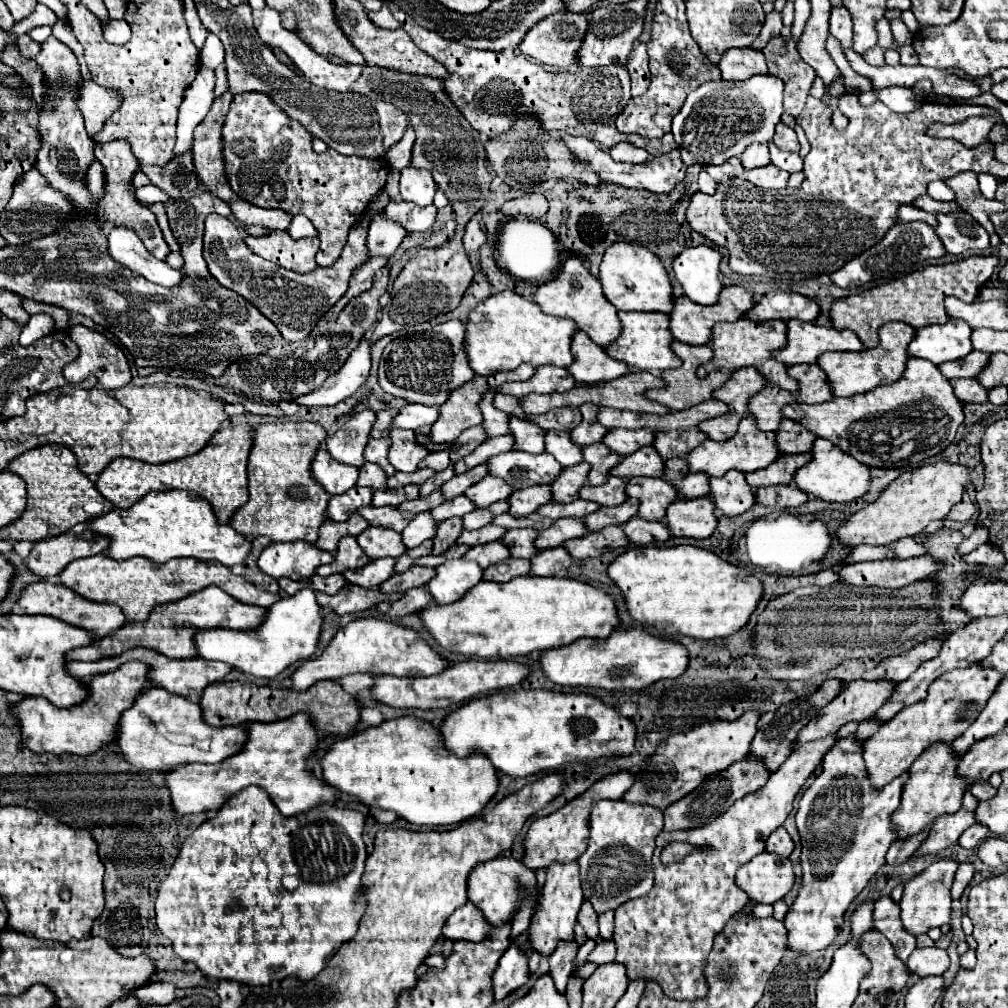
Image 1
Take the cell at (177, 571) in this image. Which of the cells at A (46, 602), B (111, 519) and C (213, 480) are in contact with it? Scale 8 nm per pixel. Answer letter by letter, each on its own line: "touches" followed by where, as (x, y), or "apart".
A: touches (94, 600)
B: touches (168, 560)
C: apart

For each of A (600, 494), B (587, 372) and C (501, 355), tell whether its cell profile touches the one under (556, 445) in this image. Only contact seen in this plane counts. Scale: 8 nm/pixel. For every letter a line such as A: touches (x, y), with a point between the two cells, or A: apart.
A: apart
B: apart
C: apart

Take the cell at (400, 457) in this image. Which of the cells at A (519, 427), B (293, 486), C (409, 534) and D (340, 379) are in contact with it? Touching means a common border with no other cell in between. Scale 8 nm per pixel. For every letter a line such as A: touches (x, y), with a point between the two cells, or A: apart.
A: apart
B: apart
C: apart
D: apart

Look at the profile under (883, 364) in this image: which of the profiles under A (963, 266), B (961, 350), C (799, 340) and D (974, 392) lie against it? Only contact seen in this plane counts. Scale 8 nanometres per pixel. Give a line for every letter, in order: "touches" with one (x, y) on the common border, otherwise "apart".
A: touches (883, 325)
B: touches (909, 344)
C: touches (840, 351)
D: apart

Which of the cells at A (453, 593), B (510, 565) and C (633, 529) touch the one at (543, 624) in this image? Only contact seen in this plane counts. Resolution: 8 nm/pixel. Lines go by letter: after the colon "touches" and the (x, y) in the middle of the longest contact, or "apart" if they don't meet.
A: touches (460, 598)
B: touches (506, 581)
C: apart

